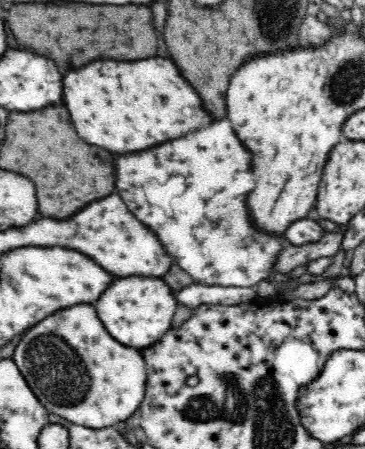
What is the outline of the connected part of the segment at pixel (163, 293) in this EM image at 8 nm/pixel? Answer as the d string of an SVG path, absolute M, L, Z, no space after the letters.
M126 277L116 279L96 301L98 317L102 319L104 327L127 347L141 350L152 346L167 331L170 331L172 317L179 306L172 289L154 277Z

